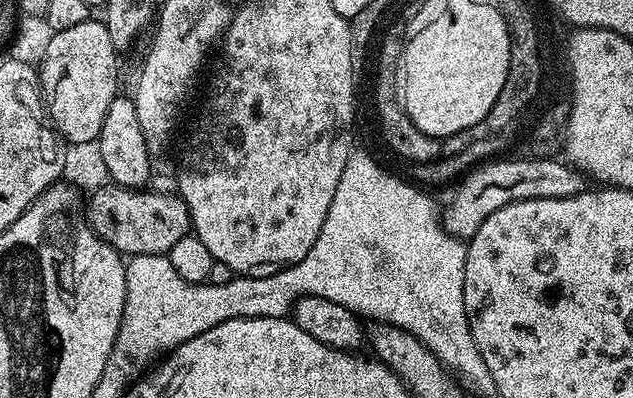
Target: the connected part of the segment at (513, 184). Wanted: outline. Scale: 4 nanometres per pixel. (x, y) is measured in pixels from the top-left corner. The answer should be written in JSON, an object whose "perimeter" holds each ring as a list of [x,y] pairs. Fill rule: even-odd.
{"perimeter":[[[505,158],[486,161],[474,167],[456,184],[457,192],[454,193],[453,200],[443,207],[443,217],[446,228],[458,239],[472,239],[479,225],[483,225],[483,221],[487,221],[495,209],[503,209],[503,205],[511,205],[520,199],[562,199],[586,190],[586,176],[568,161],[560,158]]]}

